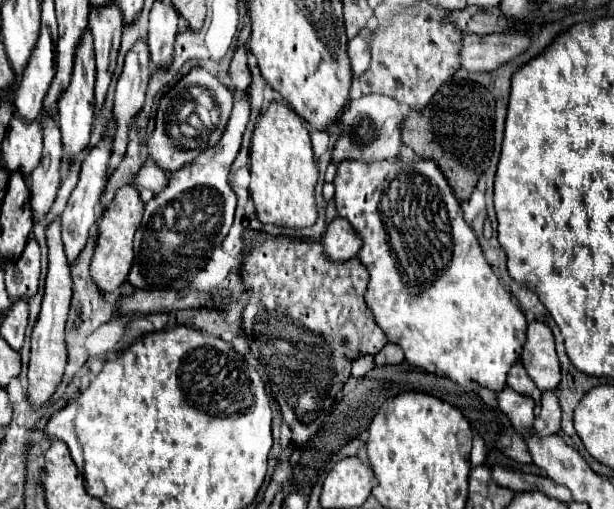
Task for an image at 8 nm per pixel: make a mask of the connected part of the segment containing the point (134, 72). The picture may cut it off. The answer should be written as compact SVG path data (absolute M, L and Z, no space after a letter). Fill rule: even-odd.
M137 40L133 48L125 56L123 72L117 80L115 90L115 118L117 118L117 134L113 140L113 156L109 162L109 174L123 158L123 150L127 146L127 126L131 118L143 108L145 90L151 80L151 54L145 40Z

